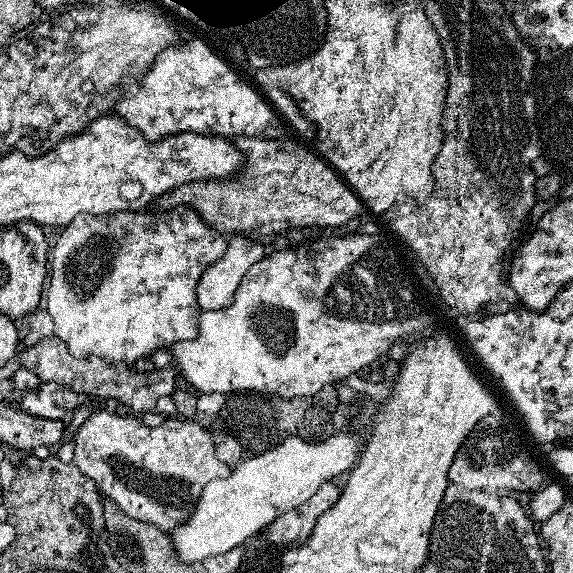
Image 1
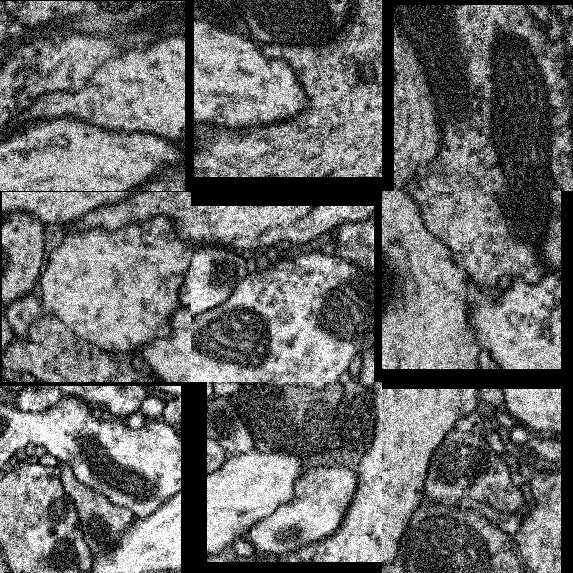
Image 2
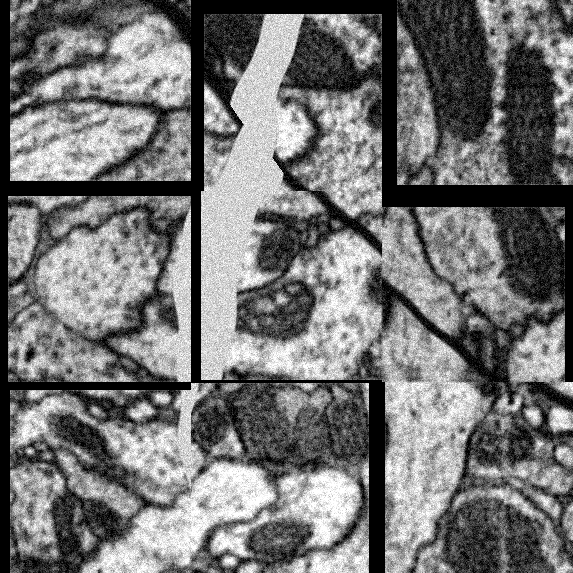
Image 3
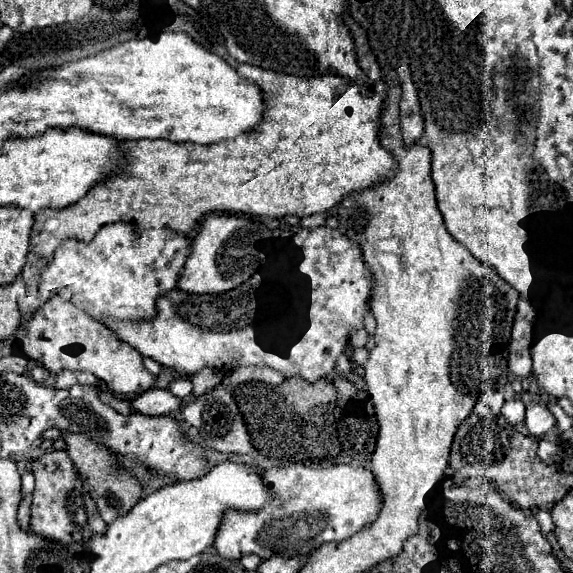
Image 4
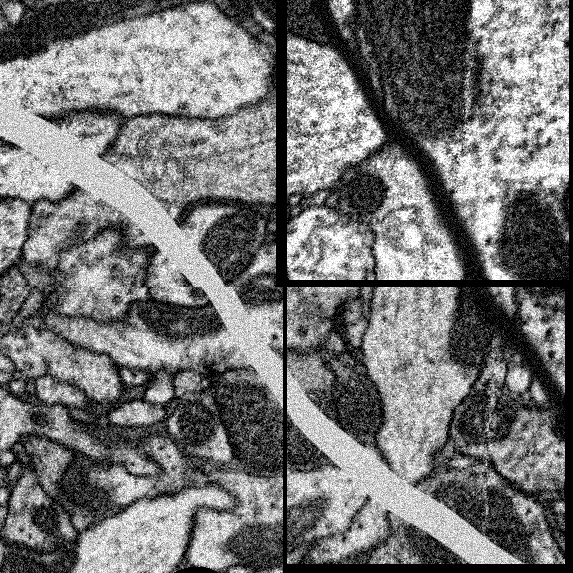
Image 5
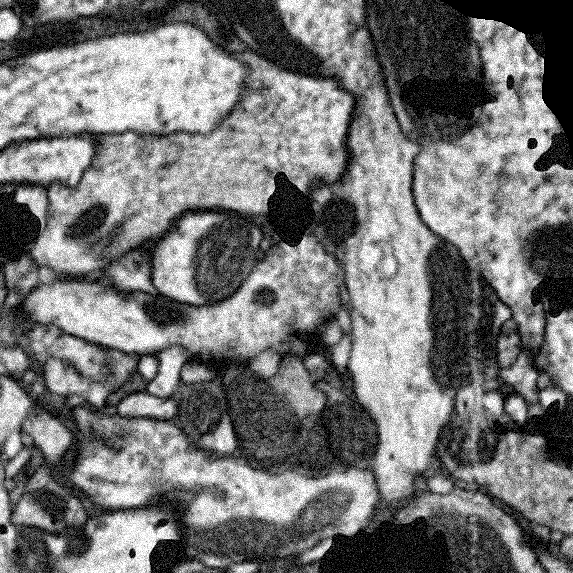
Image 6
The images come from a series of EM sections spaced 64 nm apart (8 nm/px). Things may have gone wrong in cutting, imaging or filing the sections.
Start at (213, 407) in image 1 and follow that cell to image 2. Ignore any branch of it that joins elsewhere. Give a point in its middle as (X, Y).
(223, 389)

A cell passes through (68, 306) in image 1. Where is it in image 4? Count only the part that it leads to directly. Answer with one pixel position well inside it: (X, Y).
(119, 274)

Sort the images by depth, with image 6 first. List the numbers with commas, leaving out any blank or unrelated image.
6, 5, 4, 3, 2, 1

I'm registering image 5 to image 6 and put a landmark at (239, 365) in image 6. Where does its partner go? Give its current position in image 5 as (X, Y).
(233, 369)

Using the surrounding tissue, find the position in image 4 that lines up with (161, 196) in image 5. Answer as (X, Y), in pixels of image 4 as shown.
(143, 218)

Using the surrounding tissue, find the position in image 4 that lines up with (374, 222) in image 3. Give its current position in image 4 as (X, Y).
(371, 204)

